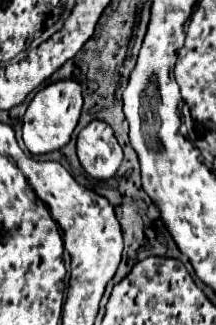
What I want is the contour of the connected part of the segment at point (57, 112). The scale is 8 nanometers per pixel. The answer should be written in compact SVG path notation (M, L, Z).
M73 79L57 81L57 83L51 83L51 85L43 87L41 91L37 91L37 95L31 99L31 103L29 103L29 107L23 115L25 147L33 155L41 155L41 153L49 153L49 151L65 147L71 139L73 129L77 127L81 107L83 107L81 87Z

